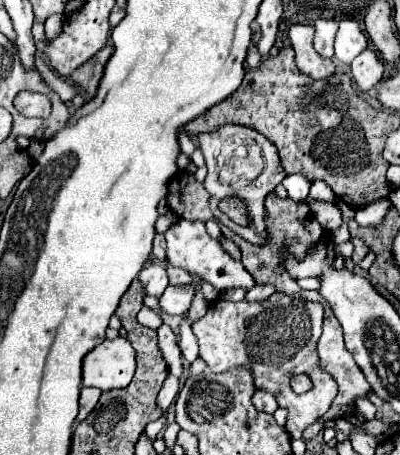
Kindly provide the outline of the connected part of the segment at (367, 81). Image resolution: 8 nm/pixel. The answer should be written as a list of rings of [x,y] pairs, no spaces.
[[[368,47],[350,63],[350,69],[352,69],[352,79],[358,85],[358,89],[368,91],[374,85],[378,85],[378,81],[382,81],[384,65],[378,59],[378,55]]]

